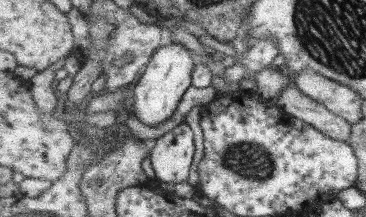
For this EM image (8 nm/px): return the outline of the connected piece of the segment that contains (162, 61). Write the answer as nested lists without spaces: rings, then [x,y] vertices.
[[[165,41],[155,52],[133,89],[134,104],[132,108],[134,111],[132,114],[149,126],[160,126],[164,120],[168,120],[176,112],[178,104],[182,102],[186,90],[192,86],[194,66],[192,52],[184,44],[176,44],[176,42],[173,44]]]

